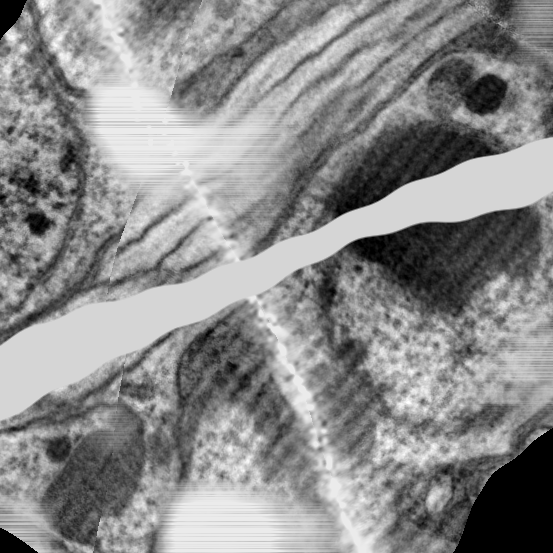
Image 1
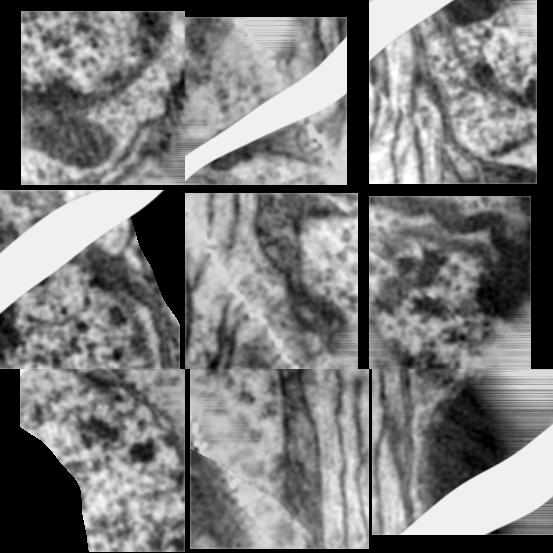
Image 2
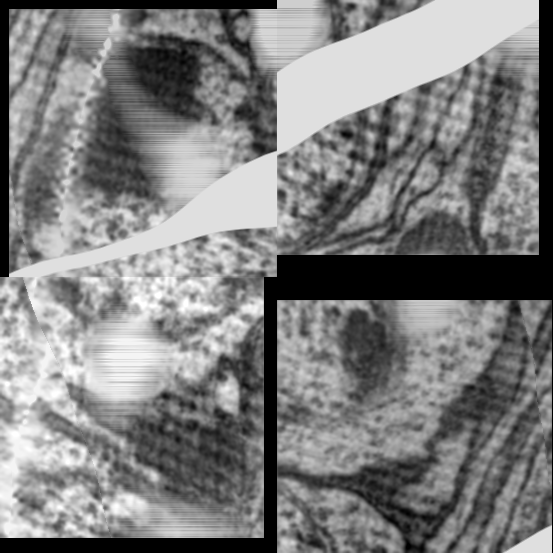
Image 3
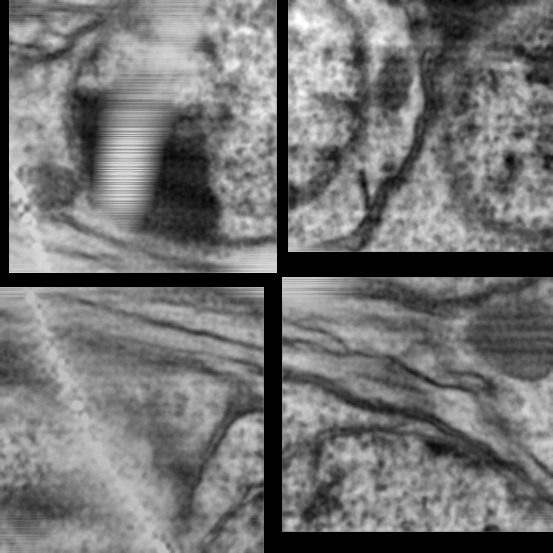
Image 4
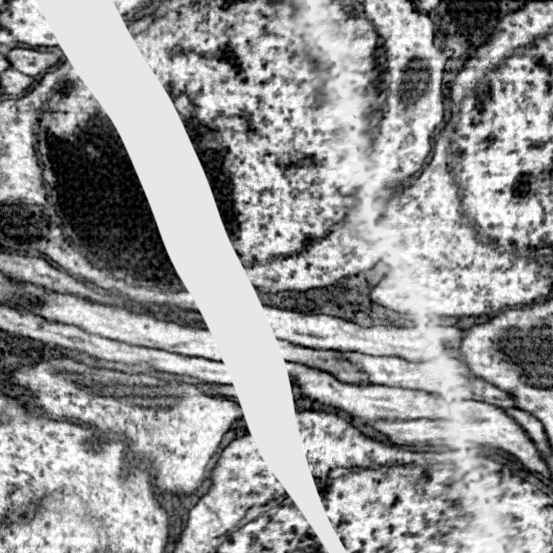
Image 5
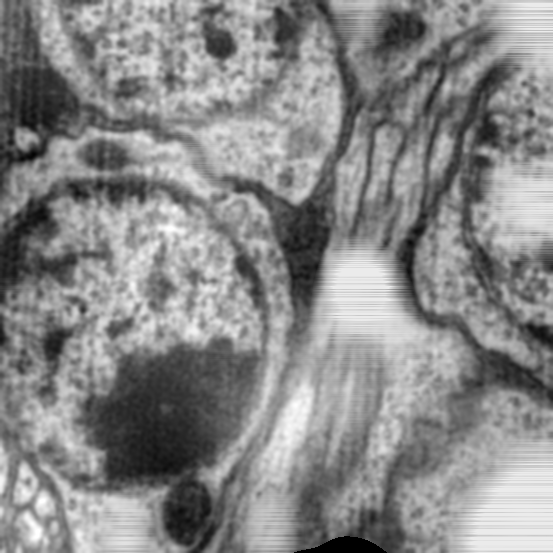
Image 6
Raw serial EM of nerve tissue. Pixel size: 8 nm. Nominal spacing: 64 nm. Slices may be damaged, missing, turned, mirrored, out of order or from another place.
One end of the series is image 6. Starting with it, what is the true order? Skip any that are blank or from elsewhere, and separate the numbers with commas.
6, 5, 4, 3, 2, 1

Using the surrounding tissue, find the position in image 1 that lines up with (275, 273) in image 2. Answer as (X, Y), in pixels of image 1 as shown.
(169, 392)

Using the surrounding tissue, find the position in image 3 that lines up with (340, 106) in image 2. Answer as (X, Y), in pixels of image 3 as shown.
(444, 500)

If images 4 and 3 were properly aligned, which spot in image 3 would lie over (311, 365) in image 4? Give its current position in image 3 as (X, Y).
(405, 0)

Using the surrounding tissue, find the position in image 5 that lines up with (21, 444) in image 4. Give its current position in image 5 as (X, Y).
(17, 442)

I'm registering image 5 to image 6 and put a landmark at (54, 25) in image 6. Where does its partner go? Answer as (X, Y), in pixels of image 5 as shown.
(545, 16)

